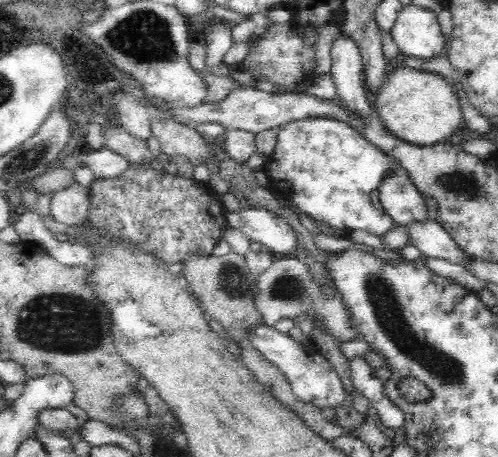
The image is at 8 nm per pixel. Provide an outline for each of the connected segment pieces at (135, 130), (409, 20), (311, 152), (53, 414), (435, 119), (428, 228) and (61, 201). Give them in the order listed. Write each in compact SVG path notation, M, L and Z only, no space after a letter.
M121 91L116 92L113 98L120 108L120 122L118 125L130 136L140 140L150 140L152 138L153 119L149 115L149 110L142 104L134 104L127 100Z
M410 3L404 6L395 20L390 34L398 52L405 58L415 58L424 62L442 55L445 37L440 31L438 18L439 16L430 11L430 9L420 7L419 5Z
M334 114L306 115L292 119L278 131L276 147L268 160L274 166L269 183L281 186L283 194L280 196L291 200L302 212L315 220L322 221L332 228L345 230L347 233L366 232L381 239L384 234L399 226L377 203L371 203L370 193L379 190L404 169L396 158L368 141L364 134L352 127L348 121Z
M64 408L56 410L44 410L40 414L40 424L42 429L52 436L60 436L69 440L82 440L86 421L78 420L75 415Z
M408 66L396 68L385 77L375 93L375 116L394 138L407 144L426 147L447 142L462 126L462 112L455 92L443 78L435 74Z
M434 221L419 223L408 229L409 239L412 239L412 244L420 251L422 260L436 258L460 268L468 269L469 266L469 270L472 270L470 254L440 224Z
M76 184L65 190L60 190L51 195L48 209L50 216L60 224L85 224L88 214L89 188Z

